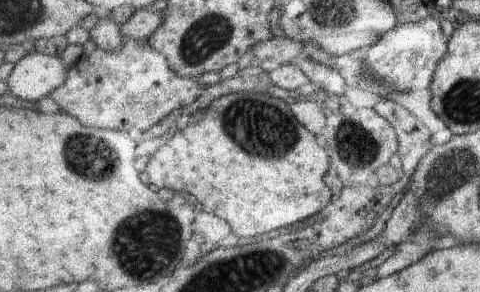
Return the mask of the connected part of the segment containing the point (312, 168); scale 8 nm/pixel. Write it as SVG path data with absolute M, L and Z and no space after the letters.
M233 93L233 95L227 95L227 97L223 96L221 99L217 99L203 114L205 117L199 123L189 125L187 129L176 129L172 132L171 139L167 141L167 145L163 145L150 159L146 169L153 185L157 185L157 187L171 187L171 189L175 189L175 193L177 191L187 191L187 193L190 193L197 199L205 212L213 213L213 215L217 215L217 217L221 217L221 219L227 221L232 227L232 233L238 236L239 239L249 239L251 237L265 235L273 231L281 230L283 227L301 223L301 221L311 219L311 217L316 216L329 207L333 193L327 187L327 183L323 181L325 179L325 173L329 171L329 163L331 163L329 161L329 150L326 147L319 147L317 137L311 135L309 131L305 131L305 127L301 125L300 121L297 121L297 117L293 115L291 107L285 101L275 99L275 97L271 97L268 93Z

